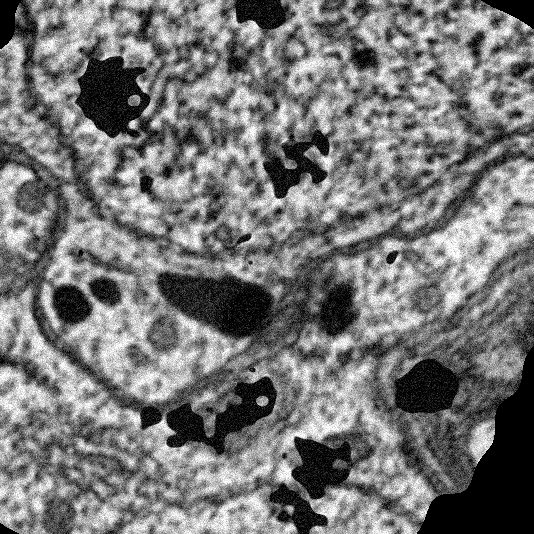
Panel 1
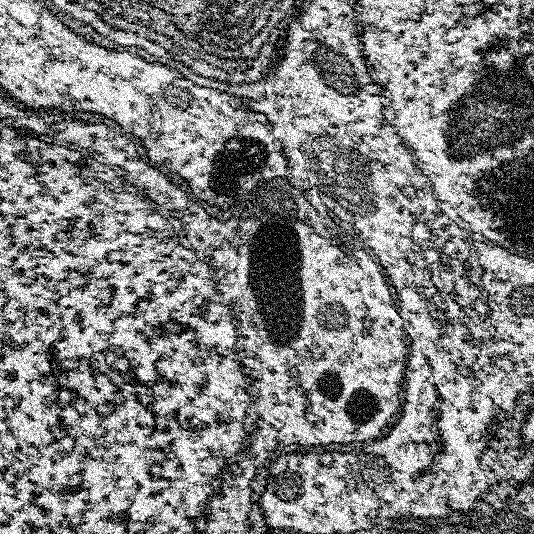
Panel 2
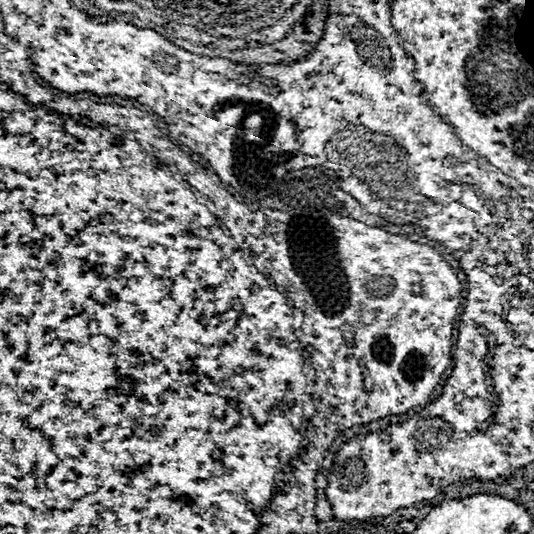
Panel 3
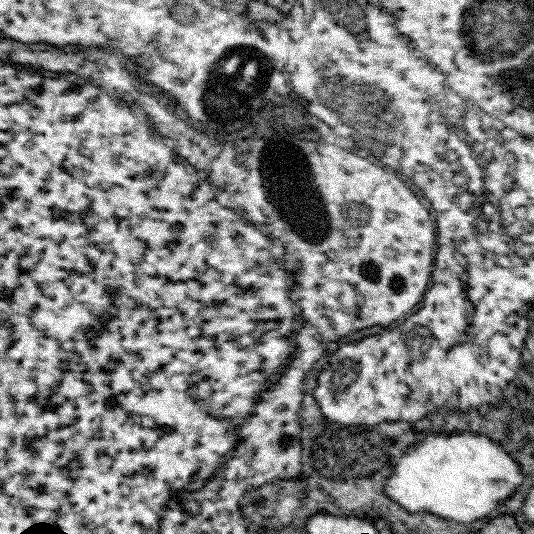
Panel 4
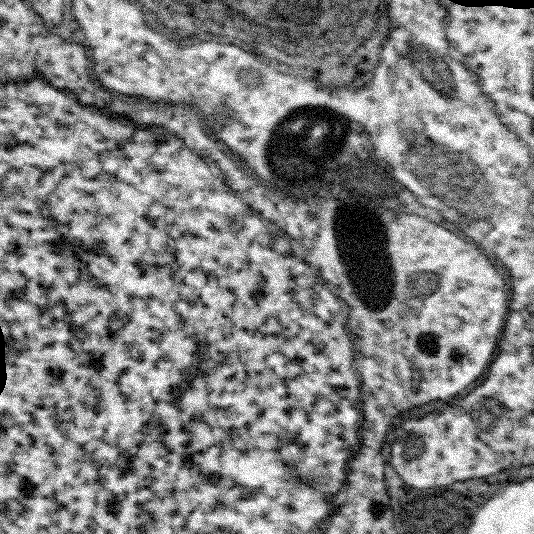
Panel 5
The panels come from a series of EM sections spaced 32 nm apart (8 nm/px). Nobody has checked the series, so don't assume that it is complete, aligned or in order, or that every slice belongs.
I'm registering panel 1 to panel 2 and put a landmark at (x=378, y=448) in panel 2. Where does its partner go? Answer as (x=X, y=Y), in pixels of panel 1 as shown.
(x=26, y=297)

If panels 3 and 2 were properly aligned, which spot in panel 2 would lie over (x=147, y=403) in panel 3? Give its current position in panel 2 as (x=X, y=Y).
(x=86, y=417)

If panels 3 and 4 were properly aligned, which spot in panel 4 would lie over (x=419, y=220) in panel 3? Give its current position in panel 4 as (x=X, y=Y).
(x=382, y=146)

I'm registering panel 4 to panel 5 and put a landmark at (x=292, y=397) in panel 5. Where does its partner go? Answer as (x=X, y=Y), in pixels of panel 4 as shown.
(x=205, y=337)

